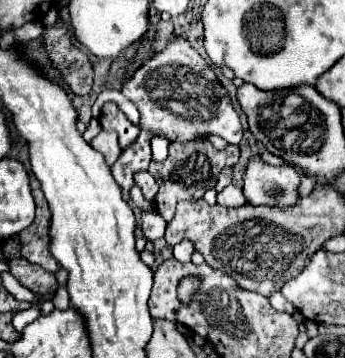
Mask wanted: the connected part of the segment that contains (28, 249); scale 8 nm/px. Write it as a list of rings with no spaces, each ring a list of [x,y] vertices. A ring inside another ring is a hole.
[[[40,189],[34,193],[36,199],[36,219],[20,233],[22,237],[22,257],[30,263],[40,263],[46,271],[58,271],[60,263],[48,251],[48,229],[50,229],[50,207]]]

